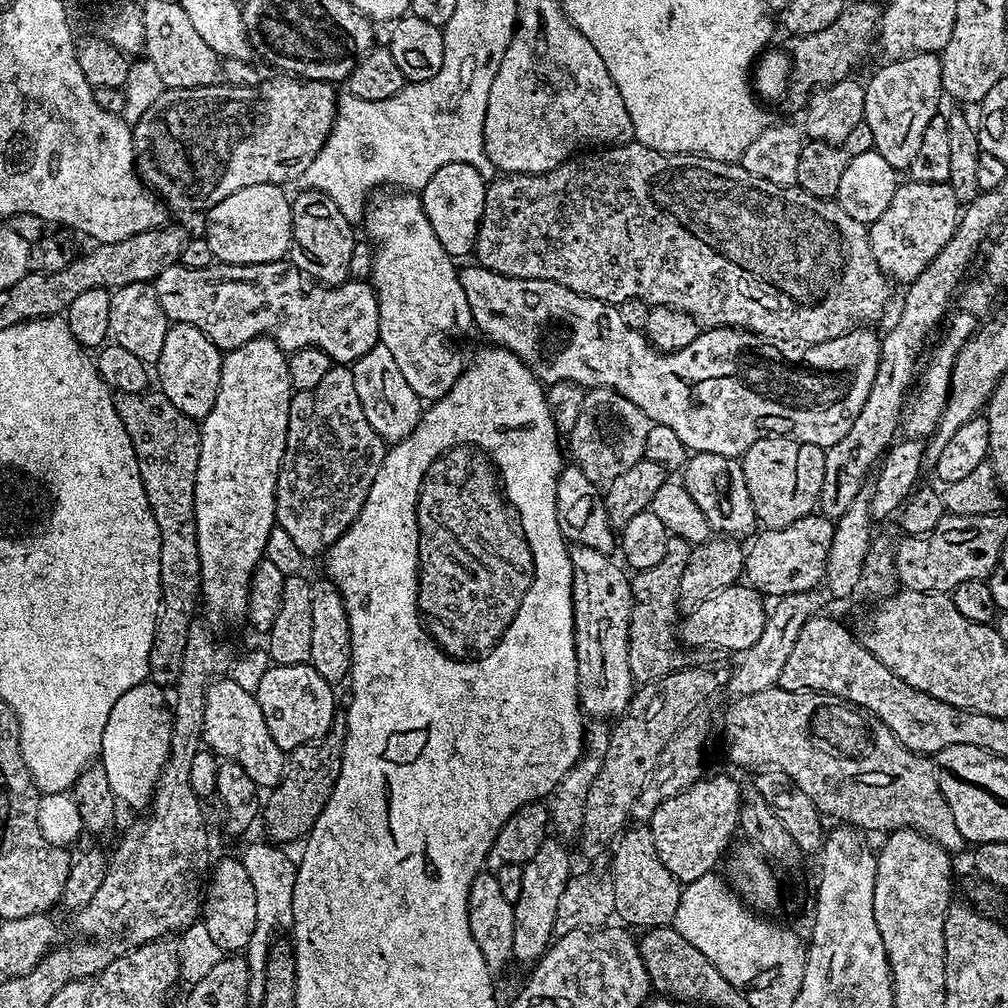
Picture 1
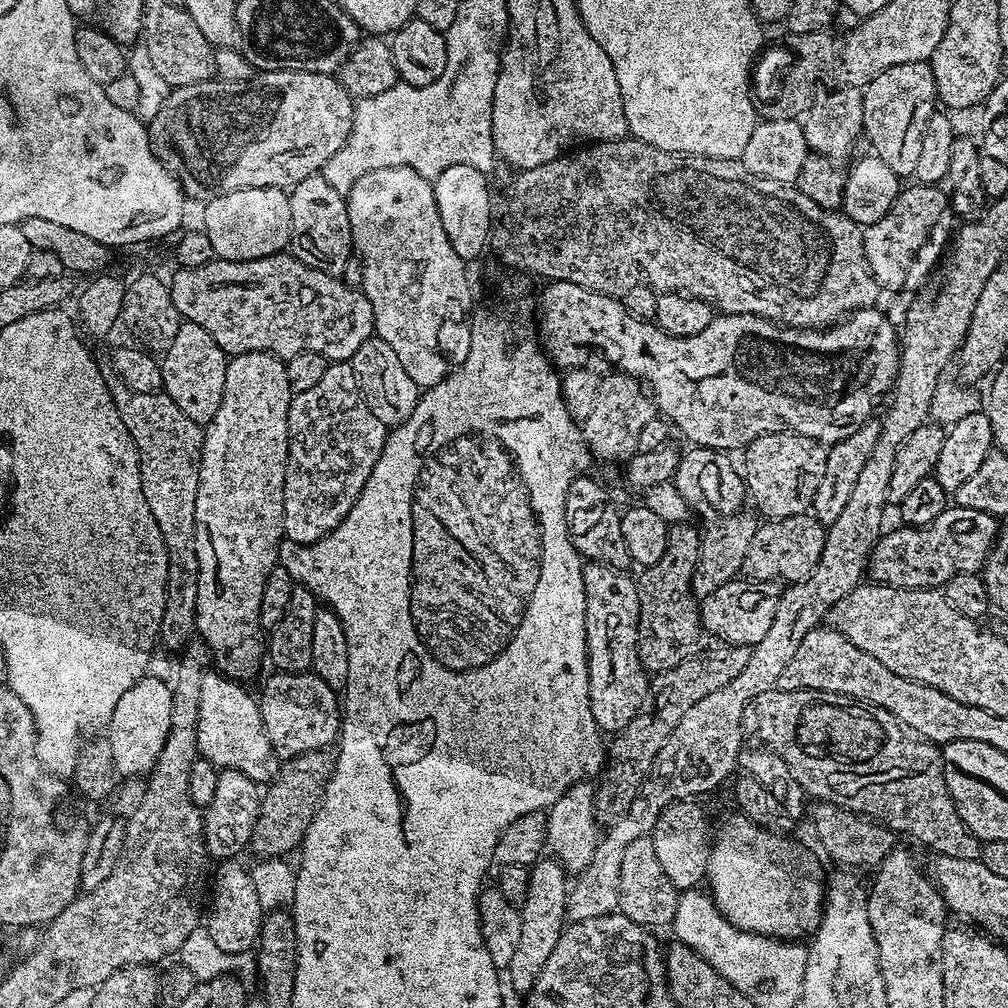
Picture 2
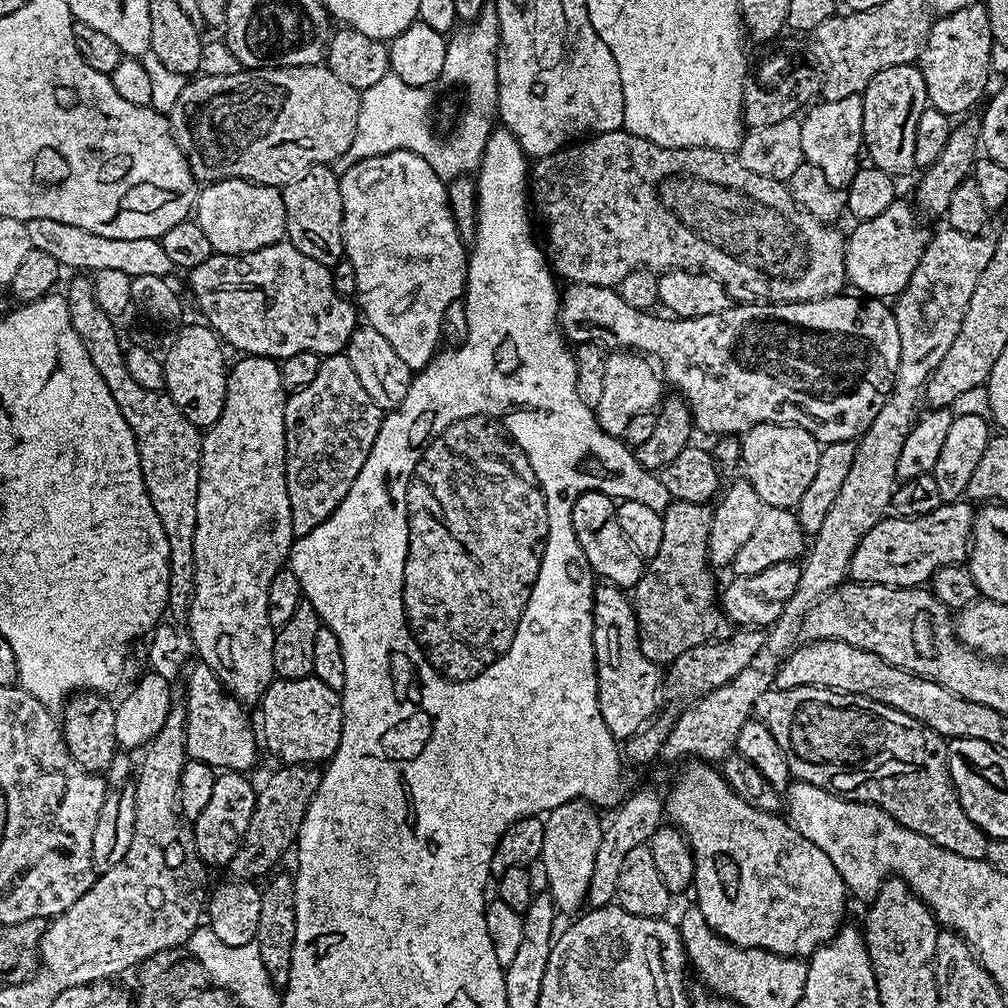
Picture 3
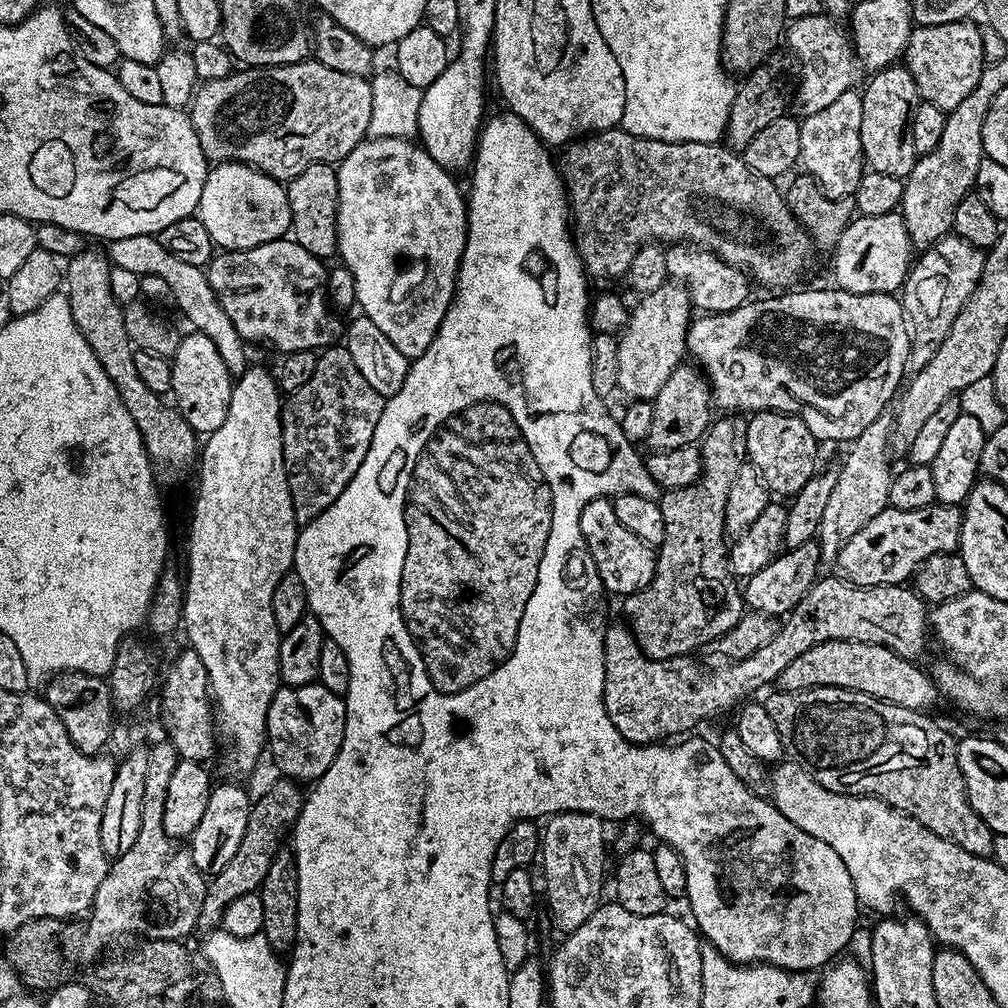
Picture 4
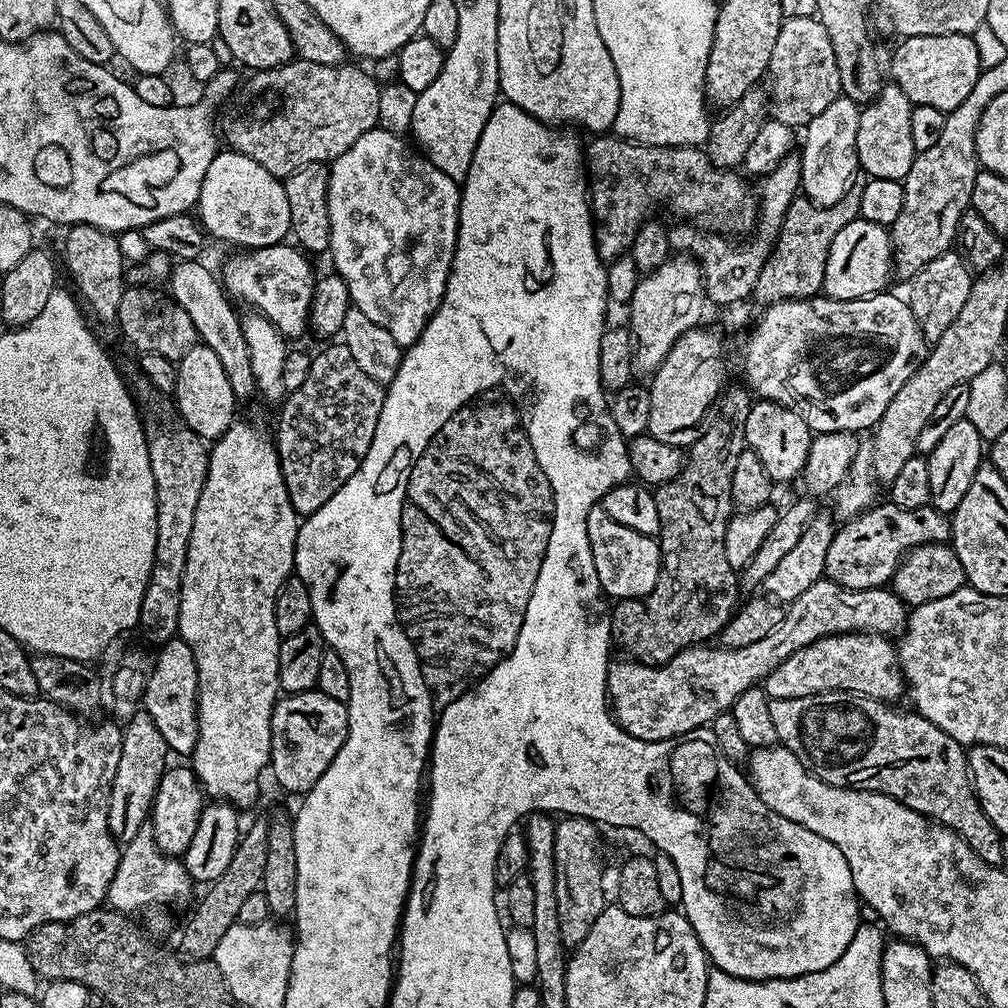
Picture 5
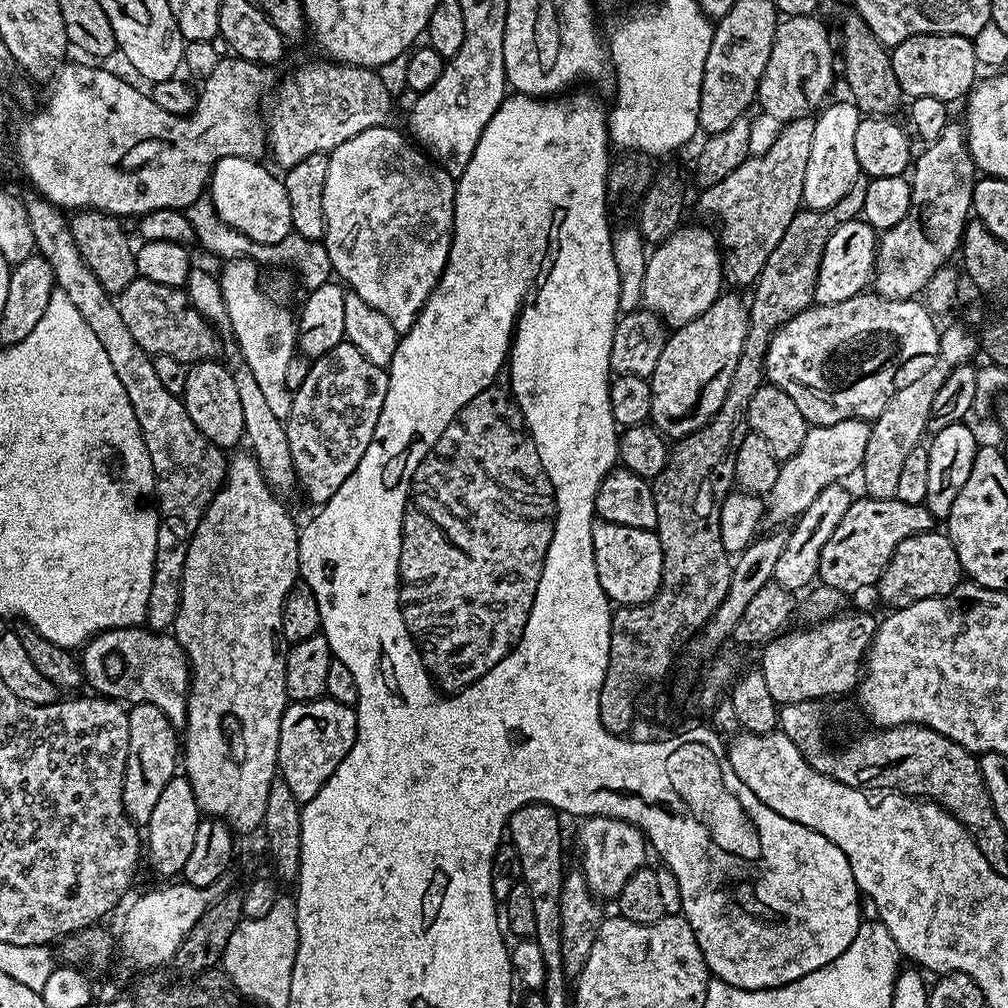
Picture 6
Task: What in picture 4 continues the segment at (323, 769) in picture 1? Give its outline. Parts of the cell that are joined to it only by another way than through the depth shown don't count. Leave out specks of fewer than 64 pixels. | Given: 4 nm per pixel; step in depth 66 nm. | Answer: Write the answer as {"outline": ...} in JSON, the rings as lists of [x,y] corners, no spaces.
{"outline":[[[276,778],[260,797],[252,800],[250,818],[246,822],[246,834],[242,834],[242,843],[230,857],[230,862],[226,862],[226,866],[222,866],[222,870],[207,881],[208,889],[200,911],[201,929],[215,929],[221,923],[226,908],[236,898],[259,889],[262,878],[266,878],[266,870],[270,870],[274,854],[282,851],[280,839],[284,836],[284,828],[291,829],[300,817],[300,808],[304,805],[305,798],[305,793],[300,792],[300,788],[301,785],[297,781]]]}

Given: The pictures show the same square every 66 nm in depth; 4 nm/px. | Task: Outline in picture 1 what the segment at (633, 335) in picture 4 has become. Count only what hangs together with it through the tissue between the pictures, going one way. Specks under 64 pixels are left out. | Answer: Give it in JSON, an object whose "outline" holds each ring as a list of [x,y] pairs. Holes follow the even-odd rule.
{"outline":[[[593,388],[585,395],[584,404],[581,406],[581,412],[577,418],[577,426],[574,432],[576,445],[572,448],[573,454],[576,455],[573,456],[575,463],[585,470],[597,468],[598,471],[605,472],[605,477],[608,478],[630,470],[630,466],[634,466],[639,460],[644,459],[646,434],[652,429],[652,426],[653,423],[649,420],[648,415],[638,406],[634,406],[634,402],[630,402],[630,398],[615,392],[612,388]],[[606,410],[610,410],[612,420],[628,424],[628,428],[632,430],[630,434],[632,434],[634,444],[614,442],[610,448],[610,444],[606,442],[606,430],[600,426],[600,416],[606,416]]]}

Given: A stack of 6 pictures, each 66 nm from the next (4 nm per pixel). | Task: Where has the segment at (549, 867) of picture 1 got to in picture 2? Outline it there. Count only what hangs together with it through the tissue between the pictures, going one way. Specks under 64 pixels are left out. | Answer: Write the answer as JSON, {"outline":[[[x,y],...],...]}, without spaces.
{"outline":[[[541,858],[531,865],[528,874],[528,889],[526,902],[518,907],[522,918],[520,941],[506,970],[506,984],[520,994],[527,994],[538,982],[538,974],[542,974],[542,966],[554,954],[554,946],[558,946],[558,938],[566,927],[566,898],[570,876],[564,867],[554,858]]]}

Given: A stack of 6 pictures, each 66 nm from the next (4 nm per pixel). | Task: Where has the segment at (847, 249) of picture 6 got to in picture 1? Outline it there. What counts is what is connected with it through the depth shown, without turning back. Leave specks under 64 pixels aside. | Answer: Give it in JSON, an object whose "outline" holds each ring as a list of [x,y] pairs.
{"outline":[[[908,178],[897,183],[894,198],[890,198],[890,206],[874,223],[868,225],[870,250],[889,281],[896,280],[901,286],[911,284],[926,266],[954,238],[954,230],[960,221],[962,205],[949,184],[934,182],[918,182]]]}

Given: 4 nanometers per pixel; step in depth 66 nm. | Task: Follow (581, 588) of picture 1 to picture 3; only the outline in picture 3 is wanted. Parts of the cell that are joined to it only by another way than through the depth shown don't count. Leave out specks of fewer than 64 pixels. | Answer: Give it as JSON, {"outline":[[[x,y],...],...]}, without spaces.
{"outline":[[[600,582],[596,584],[596,601],[592,607],[592,621],[594,630],[594,654],[596,655],[596,681],[598,682],[598,706],[602,714],[602,722],[615,736],[617,741],[626,742],[641,728],[653,719],[652,711],[656,708],[656,691],[662,688],[662,668],[646,654],[642,654],[642,646],[638,638],[636,625],[636,610],[632,607],[631,599],[615,584]]]}

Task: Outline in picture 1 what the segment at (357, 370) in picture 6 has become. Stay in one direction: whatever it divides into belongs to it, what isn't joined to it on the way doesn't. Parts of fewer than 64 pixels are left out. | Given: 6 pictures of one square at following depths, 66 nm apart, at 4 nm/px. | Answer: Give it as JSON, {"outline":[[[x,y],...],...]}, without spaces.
{"outline":[[[333,366],[322,382],[314,389],[296,392],[293,395],[290,414],[288,415],[288,441],[284,451],[284,461],[278,474],[278,486],[276,487],[276,523],[279,528],[286,530],[286,534],[290,534],[290,542],[294,542],[296,551],[300,553],[301,557],[316,556],[319,552],[320,555],[327,553],[332,544],[338,542],[338,538],[358,518],[358,514],[366,502],[366,494],[370,494],[370,486],[374,486],[374,478],[382,466],[385,451],[386,441],[377,434],[374,426],[370,426],[370,422],[366,422],[366,414],[362,410],[362,402],[358,402],[358,390],[354,390],[354,374],[351,367]]]}

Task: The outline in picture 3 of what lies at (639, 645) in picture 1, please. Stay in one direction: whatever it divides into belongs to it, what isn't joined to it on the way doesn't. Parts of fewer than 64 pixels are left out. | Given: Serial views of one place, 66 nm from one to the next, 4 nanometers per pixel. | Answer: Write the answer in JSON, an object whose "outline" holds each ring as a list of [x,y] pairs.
{"outline":[[[672,500],[662,515],[662,546],[658,546],[658,554],[647,561],[642,578],[636,583],[631,602],[636,610],[642,654],[646,654],[646,658],[656,664],[667,666],[678,658],[678,654],[686,654],[690,646],[707,644],[719,633],[716,631],[719,630],[720,623],[725,623],[726,617],[718,603],[718,584],[716,588],[716,580],[712,577],[714,569],[708,563],[712,508],[708,504]]]}

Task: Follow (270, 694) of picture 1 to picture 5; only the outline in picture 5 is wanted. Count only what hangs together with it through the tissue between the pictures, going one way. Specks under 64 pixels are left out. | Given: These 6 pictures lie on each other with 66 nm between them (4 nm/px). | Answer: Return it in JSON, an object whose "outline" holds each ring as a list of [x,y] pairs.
{"outline":[[[319,690],[284,694],[277,699],[272,715],[272,759],[270,776],[277,780],[288,792],[303,794],[308,792],[326,774],[326,766],[334,762],[334,754],[342,750],[342,742],[348,737],[348,705],[338,698],[330,698]]]}

